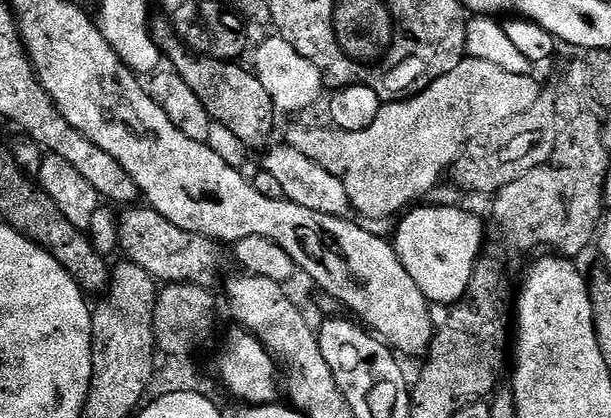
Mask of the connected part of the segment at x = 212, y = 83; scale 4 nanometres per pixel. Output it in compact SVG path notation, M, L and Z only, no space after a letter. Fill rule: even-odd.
M153 21L150 33L159 48L161 55L170 61L171 69L194 88L194 96L202 100L206 112L213 122L225 125L233 132L234 136L254 152L272 134L272 125L276 122L278 111L270 100L270 92L262 88L262 80L258 80L251 69L243 70L236 66L235 61L221 60L215 56L201 56L193 54L183 42L180 41L179 33L168 22Z

